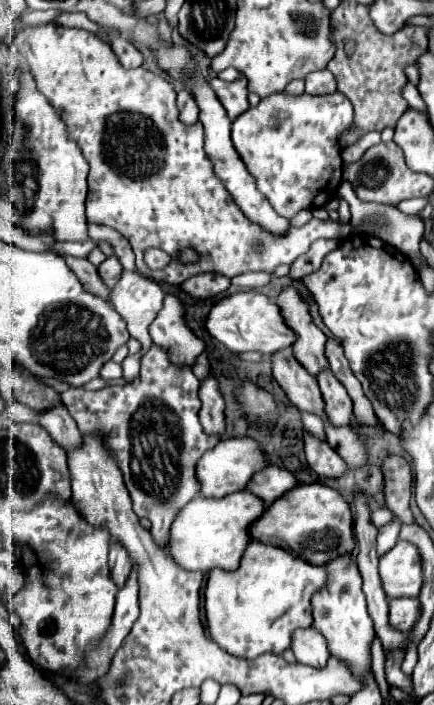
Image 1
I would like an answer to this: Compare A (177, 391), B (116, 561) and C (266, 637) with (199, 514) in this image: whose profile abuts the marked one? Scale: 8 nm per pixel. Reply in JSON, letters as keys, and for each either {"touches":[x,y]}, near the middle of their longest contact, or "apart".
{"A":{"touches":[174,518]},"B":"apart","C":{"touches":[238,564]}}

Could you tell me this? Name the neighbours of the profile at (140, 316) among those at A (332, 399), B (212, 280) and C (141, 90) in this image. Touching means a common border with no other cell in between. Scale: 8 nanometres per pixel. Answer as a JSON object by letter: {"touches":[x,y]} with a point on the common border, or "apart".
{"A":"apart","B":"apart","C":{"touches":[149,277]}}

